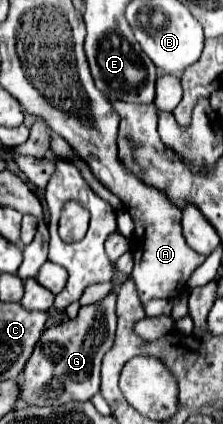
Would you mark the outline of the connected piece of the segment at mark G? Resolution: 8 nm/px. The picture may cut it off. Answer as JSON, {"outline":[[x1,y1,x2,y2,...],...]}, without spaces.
{"outline":[[117,291,103,301,79,309,73,321,53,325,43,331,19,379,19,399,23,407,57,407,69,401,87,401,99,391,101,359,115,341,115,301]]}

